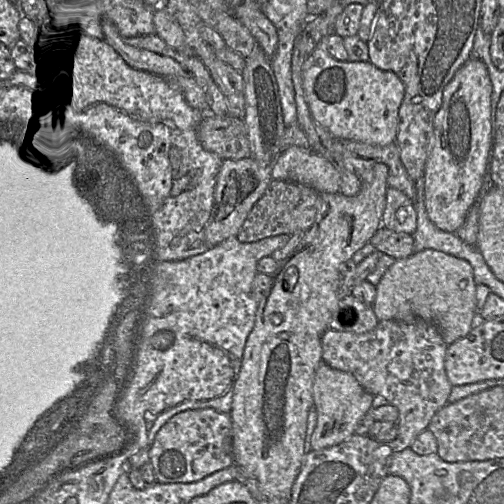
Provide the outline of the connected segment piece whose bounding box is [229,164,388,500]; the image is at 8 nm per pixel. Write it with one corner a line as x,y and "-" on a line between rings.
376,164
373,178
363,180
359,193
345,196
339,193
320,193
316,219
304,233
300,245
278,265
278,273
270,291
265,291
259,302
255,324
250,332
240,371
233,389
230,411
232,421
232,453
234,464
252,475
266,499
290,499
292,485
300,471
305,450
307,417
313,403
315,374
322,362
322,336
341,299
340,267
352,259
382,226
386,206
388,167

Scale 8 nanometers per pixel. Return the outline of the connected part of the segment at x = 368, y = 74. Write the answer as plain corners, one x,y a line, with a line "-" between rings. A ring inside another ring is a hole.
325,36
306,57
302,77
306,101
315,121
336,139
377,146
395,143
405,86
394,72
381,70
370,61
336,60
326,50

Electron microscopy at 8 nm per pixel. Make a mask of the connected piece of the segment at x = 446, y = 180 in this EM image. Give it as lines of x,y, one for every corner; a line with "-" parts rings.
471,58
443,92
443,104
434,118
432,145
425,166
425,208
437,228
455,233
476,201
492,150
492,82
485,63

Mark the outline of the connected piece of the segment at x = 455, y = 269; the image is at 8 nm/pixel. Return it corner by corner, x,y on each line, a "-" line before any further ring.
426,249
396,260
386,271
376,290
373,310
379,321
394,320
408,324
425,321
437,327
447,345
466,337
476,322
481,321
479,314
476,313
476,284
471,265
464,259
440,251

